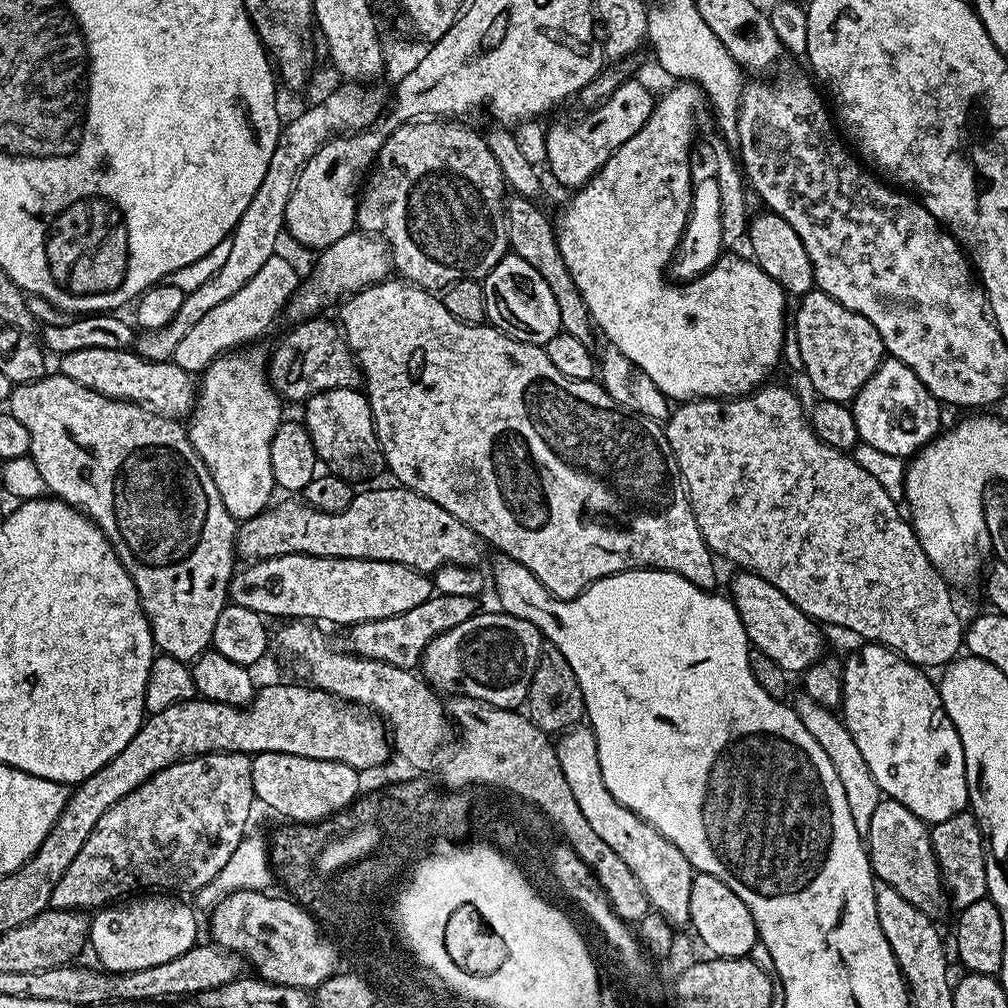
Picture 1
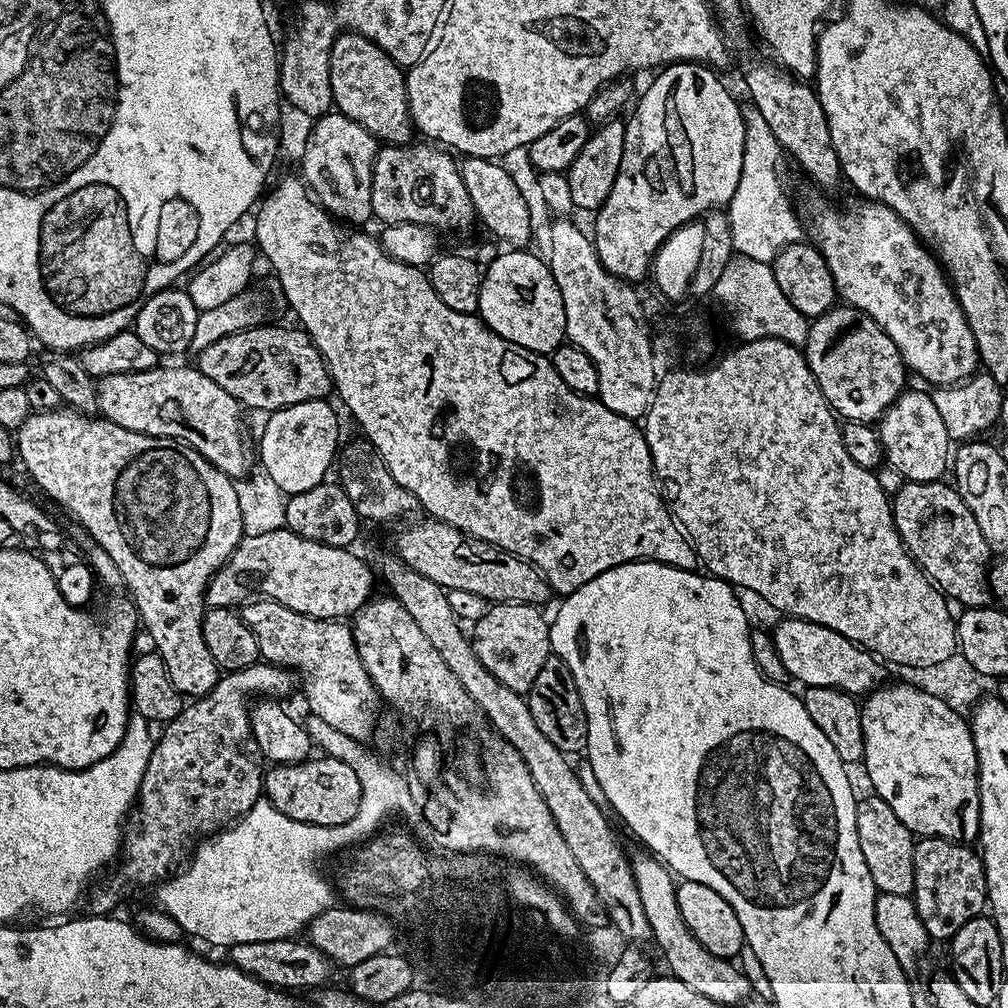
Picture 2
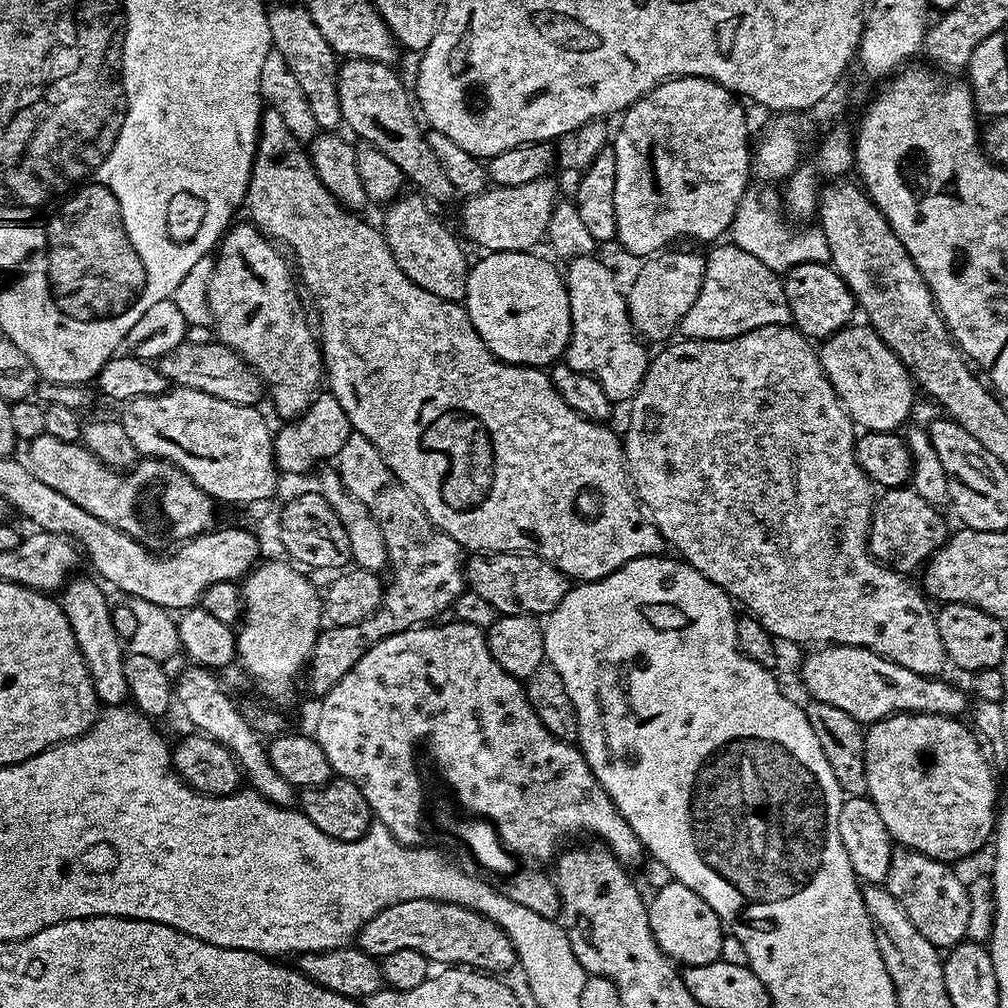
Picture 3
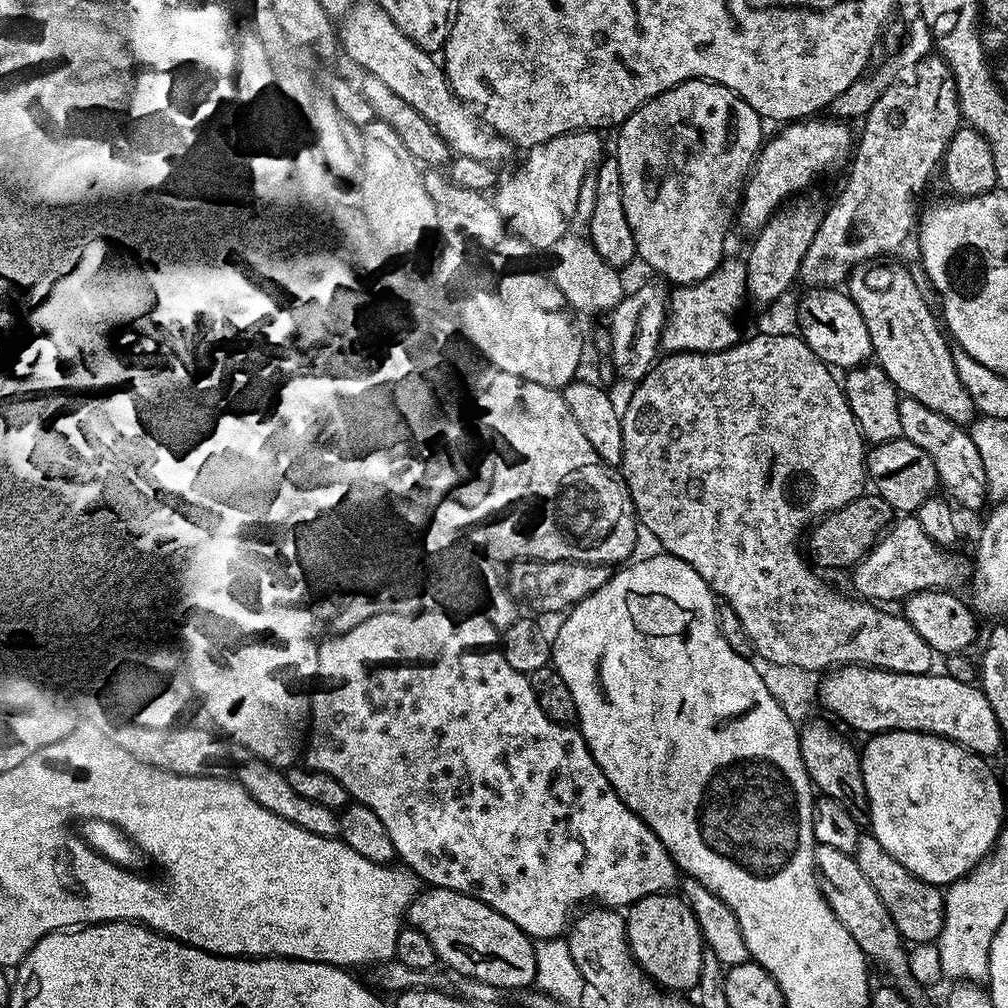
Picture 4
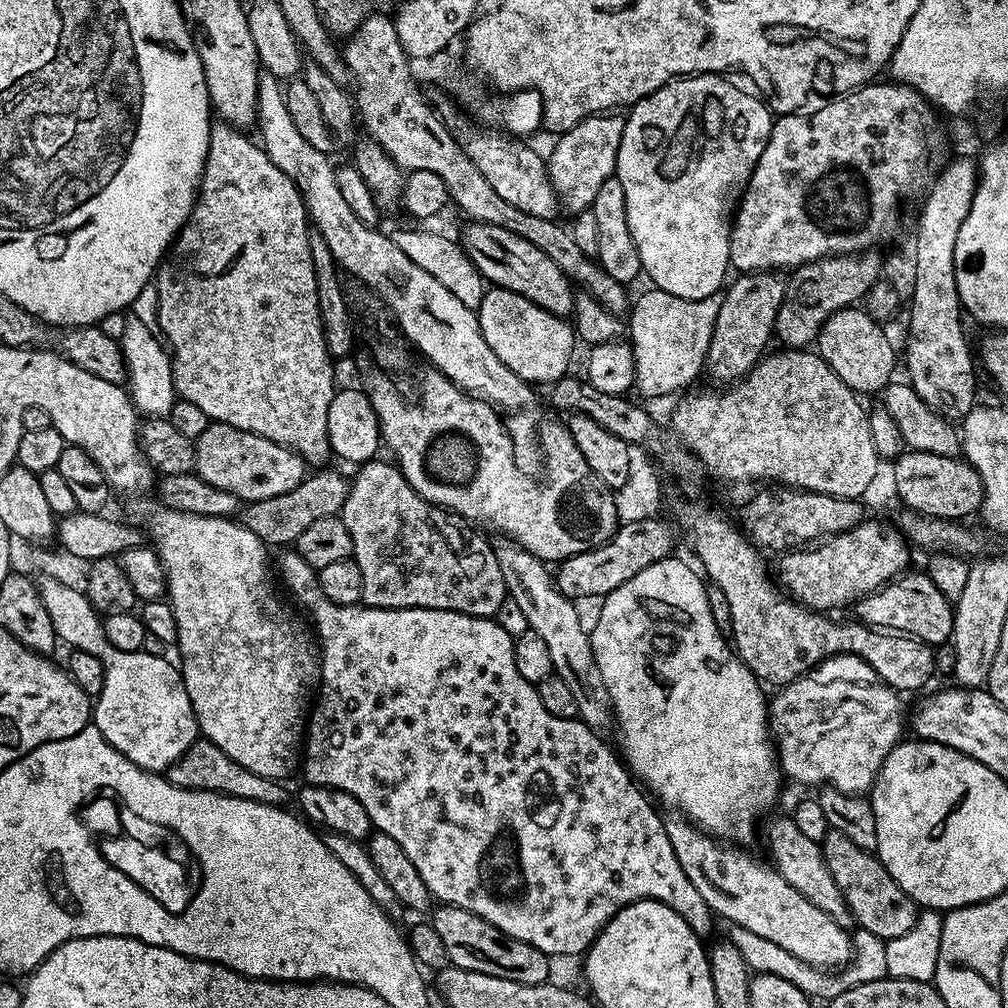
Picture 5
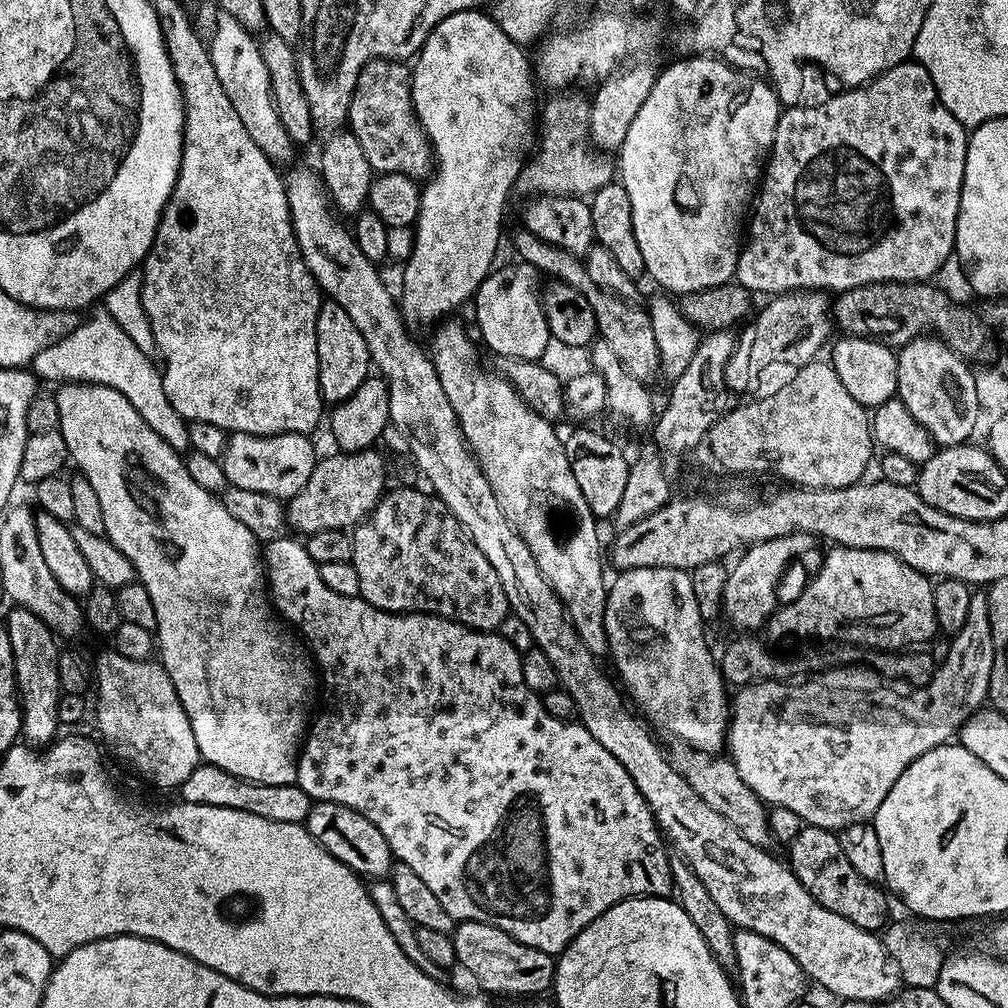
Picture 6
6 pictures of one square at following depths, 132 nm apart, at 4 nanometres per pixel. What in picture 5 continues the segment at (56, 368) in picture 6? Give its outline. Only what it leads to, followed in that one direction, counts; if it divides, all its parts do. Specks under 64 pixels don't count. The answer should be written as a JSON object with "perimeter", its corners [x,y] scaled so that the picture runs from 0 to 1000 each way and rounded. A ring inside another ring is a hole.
{"perimeter":[[[129,310],[123,315],[119,338],[127,378],[127,389],[132,401],[135,403],[136,408],[146,414],[168,414],[175,398],[170,352],[158,337],[156,330],[147,326],[142,318],[138,317],[137,313]]]}

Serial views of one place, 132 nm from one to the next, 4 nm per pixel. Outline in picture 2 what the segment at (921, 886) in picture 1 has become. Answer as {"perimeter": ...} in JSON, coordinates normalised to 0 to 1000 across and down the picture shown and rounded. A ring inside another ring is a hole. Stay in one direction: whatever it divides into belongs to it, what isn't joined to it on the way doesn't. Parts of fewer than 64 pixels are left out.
{"perimeter":[[[861,788],[861,791],[850,793],[849,818],[851,819],[851,835],[855,839],[855,851],[859,851],[859,859],[863,863],[863,871],[867,875],[870,886],[905,888],[905,838],[907,826],[895,819],[891,808],[879,800],[875,791]]]}

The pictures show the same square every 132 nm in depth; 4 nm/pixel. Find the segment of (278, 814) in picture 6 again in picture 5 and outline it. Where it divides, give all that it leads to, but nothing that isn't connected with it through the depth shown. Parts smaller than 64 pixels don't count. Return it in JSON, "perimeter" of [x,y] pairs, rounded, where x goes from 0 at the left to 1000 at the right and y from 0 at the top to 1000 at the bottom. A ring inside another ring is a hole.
{"perimeter":[[[201,732],[192,735],[188,744],[185,744],[185,748],[177,756],[168,760],[165,769],[169,777],[185,784],[204,784],[232,792],[244,792],[248,796],[275,800],[287,797],[285,795],[286,786],[282,783],[283,779],[279,775],[260,772],[260,768],[252,768],[249,764],[244,764],[244,760],[236,760],[236,756],[232,756],[232,752],[228,752],[228,748],[216,744],[216,740],[212,740],[212,736]]]}

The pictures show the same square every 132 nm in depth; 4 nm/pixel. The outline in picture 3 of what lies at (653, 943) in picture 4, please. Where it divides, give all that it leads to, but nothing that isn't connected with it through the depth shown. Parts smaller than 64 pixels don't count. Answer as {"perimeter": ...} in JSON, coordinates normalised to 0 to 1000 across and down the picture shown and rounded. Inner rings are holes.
{"perimeter":[[[664,872],[662,876],[652,883],[651,890],[643,897],[645,923],[655,941],[664,952],[684,960],[699,960],[701,956],[715,951],[720,922],[712,907],[708,907],[704,898],[692,891],[685,879],[669,872]]]}

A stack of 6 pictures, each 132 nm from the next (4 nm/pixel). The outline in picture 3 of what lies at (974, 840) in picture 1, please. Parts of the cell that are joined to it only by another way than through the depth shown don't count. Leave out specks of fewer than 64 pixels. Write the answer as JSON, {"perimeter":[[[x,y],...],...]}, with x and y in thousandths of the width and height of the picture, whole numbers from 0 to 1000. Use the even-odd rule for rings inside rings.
{"perimeter":[[[896,839],[886,840],[879,880],[893,896],[899,911],[907,915],[911,927],[930,942],[943,942],[959,930],[962,913],[961,878],[947,865],[943,856],[928,853]]]}

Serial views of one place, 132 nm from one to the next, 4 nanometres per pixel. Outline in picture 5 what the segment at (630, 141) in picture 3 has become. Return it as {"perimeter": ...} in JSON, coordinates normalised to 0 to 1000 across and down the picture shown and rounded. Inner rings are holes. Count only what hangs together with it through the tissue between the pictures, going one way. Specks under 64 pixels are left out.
{"perimeter":[[[695,73],[680,75],[667,79],[654,87],[649,93],[637,97],[632,103],[626,104],[619,120],[617,129],[617,145],[613,145],[613,161],[609,174],[617,181],[617,188],[621,192],[621,216],[625,220],[625,232],[629,236],[629,244],[633,244],[633,256],[638,273],[643,274],[650,285],[663,292],[679,297],[698,297],[713,291],[719,285],[718,273],[724,270],[724,232],[728,221],[728,211],[733,203],[748,169],[752,165],[752,157],[756,157],[756,149],[764,137],[764,129],[768,122],[767,112],[761,102],[753,94],[745,90],[737,91],[730,83],[718,79],[714,73]]]}

